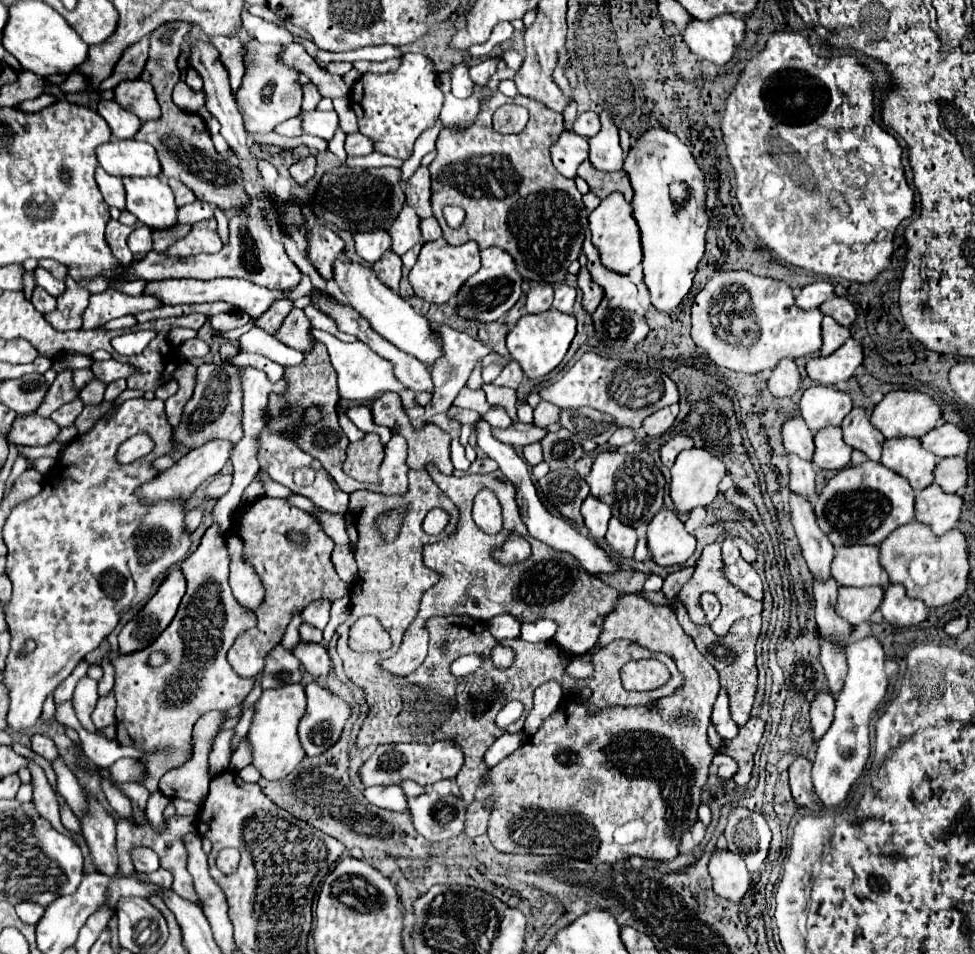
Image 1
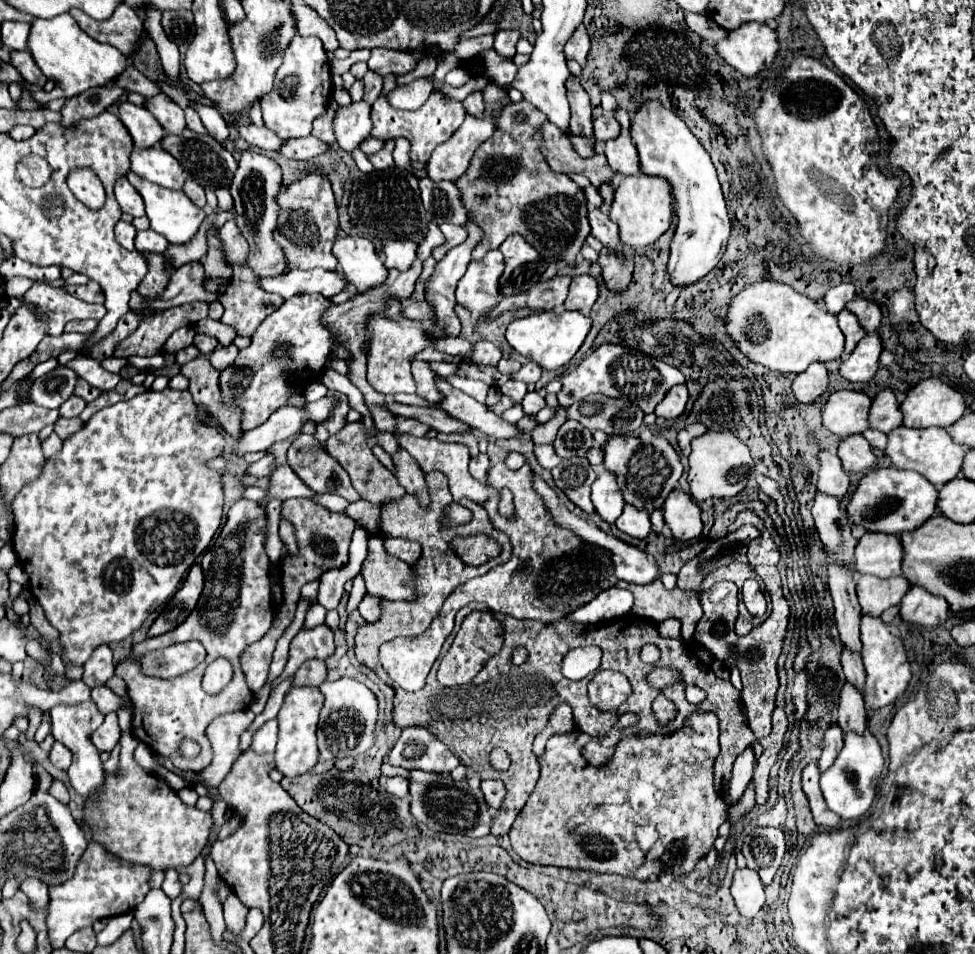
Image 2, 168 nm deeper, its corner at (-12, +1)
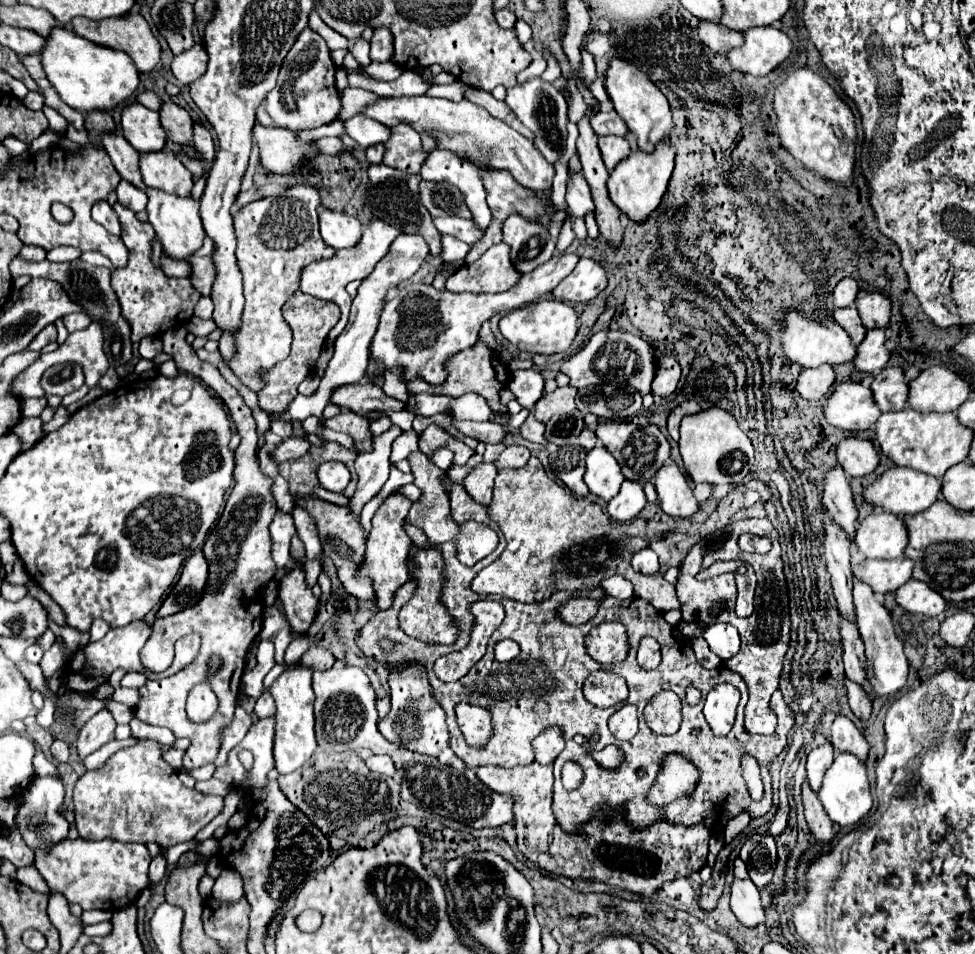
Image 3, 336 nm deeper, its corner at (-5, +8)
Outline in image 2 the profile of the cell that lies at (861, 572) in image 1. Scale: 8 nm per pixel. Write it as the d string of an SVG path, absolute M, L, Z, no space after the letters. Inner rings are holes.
M865 533L855 549L853 569L861 575L875 575L879 579L901 575L903 547L897 535Z

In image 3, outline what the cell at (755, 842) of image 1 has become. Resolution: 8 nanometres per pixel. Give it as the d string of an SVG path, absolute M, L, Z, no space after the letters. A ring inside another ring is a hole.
M752 836L742 846L740 858L748 864L750 880L758 888L770 884L776 868L776 842L772 836Z

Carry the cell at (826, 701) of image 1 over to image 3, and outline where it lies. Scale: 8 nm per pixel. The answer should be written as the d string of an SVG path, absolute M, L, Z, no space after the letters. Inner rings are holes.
M832 744L818 746L814 752L808 754L808 760L806 760L806 774L808 774L808 784L810 784L810 788L812 788L814 792L820 790L824 772L830 768L832 760L834 760Z

